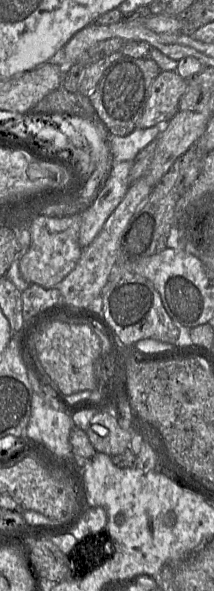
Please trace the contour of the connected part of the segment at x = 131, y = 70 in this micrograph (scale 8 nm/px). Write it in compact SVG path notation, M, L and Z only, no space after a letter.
M129 56L119 57L104 71L89 95L89 99L99 118L107 127L108 133L124 137L137 128L137 122L149 98L151 84L160 71L157 63L149 57L132 58Z

